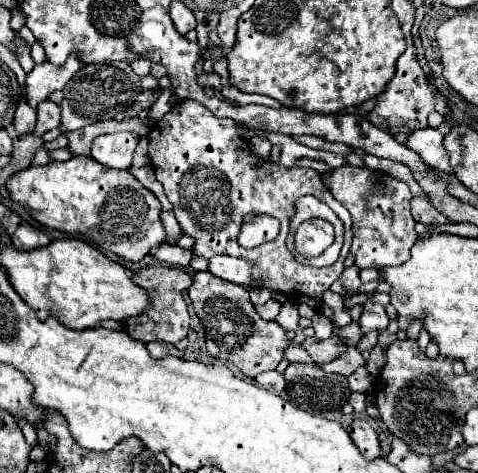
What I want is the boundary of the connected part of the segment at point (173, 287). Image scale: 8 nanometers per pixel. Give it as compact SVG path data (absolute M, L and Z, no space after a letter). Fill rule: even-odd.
M151 265L141 269L131 277L135 285L147 291L149 295L149 307L139 315L139 317L129 317L123 321L123 327L127 335L135 341L151 343L151 341L163 341L163 343L177 343L181 341L190 327L190 316L187 304L183 300L183 291L191 285L191 275L179 267L169 267L169 265Z

